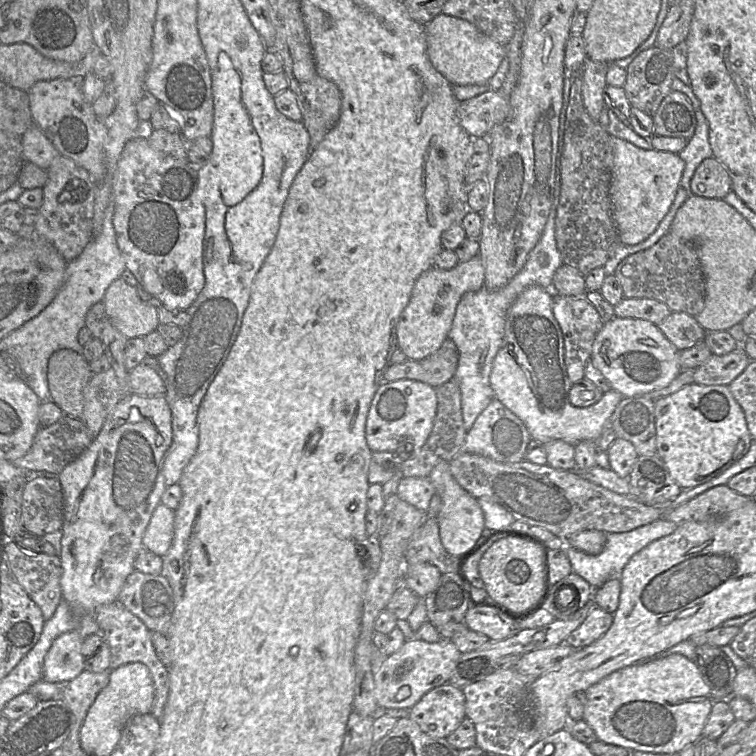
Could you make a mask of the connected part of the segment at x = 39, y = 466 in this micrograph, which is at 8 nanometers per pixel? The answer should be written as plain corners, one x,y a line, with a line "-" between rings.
64,415
50,426
39,427
27,453
10,462
25,470
47,471
59,474
66,465
74,461
88,448
92,440
89,430
81,419
74,419

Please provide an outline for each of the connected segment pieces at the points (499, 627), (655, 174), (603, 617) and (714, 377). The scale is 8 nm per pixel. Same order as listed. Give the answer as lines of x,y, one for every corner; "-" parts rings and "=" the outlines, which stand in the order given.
471,608
464,616
463,623
472,631
475,631
489,640
503,640
518,629
520,621
513,620
503,613
491,608
=
610,136
612,151
609,196
612,218
623,245
636,245
648,238
669,211
680,186
685,162
678,153
645,150
=
594,606
582,624
575,629
565,643
574,649
587,647
600,639
610,628
613,615
=
742,345
726,355
712,354
693,370
694,383
705,386
729,386
746,369
750,361

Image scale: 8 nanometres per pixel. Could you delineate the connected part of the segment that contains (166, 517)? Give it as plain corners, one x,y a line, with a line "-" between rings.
161,503
157,505
142,537
144,548
160,557
166,554
173,540
174,517
172,509

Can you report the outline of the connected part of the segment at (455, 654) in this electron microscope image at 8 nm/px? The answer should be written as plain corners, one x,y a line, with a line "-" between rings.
443,638
436,643
428,643
418,639
404,642
397,652
387,656
381,666
373,672
377,705
385,709
410,710
428,691
449,681
460,655
461,652
452,641

